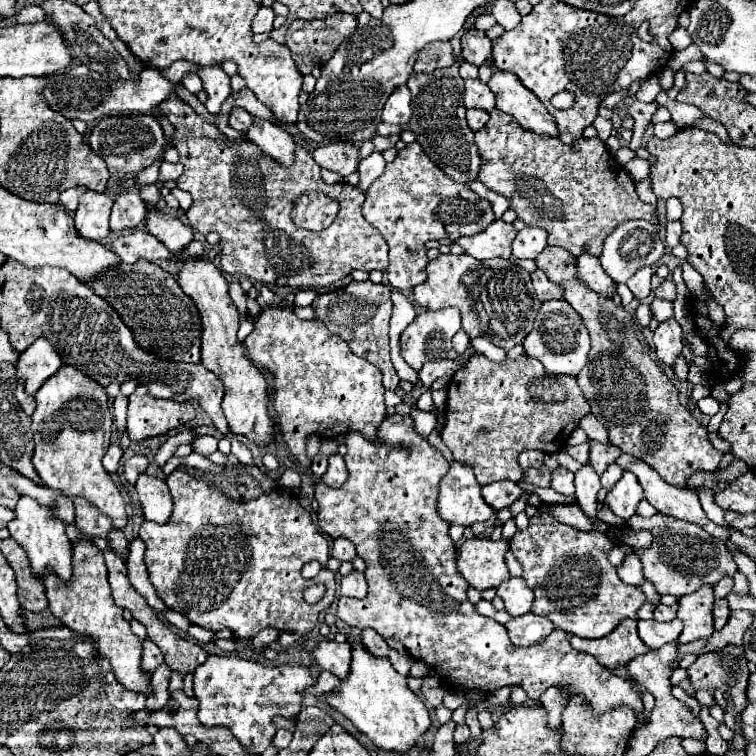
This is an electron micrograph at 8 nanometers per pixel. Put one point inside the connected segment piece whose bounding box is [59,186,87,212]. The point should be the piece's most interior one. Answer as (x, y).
(69, 198)

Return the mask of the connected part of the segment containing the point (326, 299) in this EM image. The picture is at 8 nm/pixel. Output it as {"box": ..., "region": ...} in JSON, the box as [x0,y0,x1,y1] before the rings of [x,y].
{"box":[313,282,399,390],"region":[[[351,282],[347,288],[321,294],[313,302],[317,318],[327,324],[329,332],[341,336],[349,348],[359,356],[375,364],[383,374],[383,386],[387,390],[395,390],[399,386],[399,376],[389,358],[389,318],[391,318],[391,290],[385,284],[367,282]]]}

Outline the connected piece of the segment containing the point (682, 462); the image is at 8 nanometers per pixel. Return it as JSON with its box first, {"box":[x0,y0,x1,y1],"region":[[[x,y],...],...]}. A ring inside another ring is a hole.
{"box":[535,245,723,488],"region":[[[550,245],[535,260],[537,268],[543,270],[551,282],[563,286],[563,298],[583,318],[591,334],[589,360],[579,372],[577,384],[583,390],[593,416],[607,428],[609,442],[647,462],[675,488],[687,488],[689,476],[699,470],[715,472],[723,454],[709,444],[707,430],[679,404],[679,392],[651,360],[643,332],[639,332],[639,326],[623,306],[615,306],[611,298],[591,292],[577,280],[575,262],[577,258],[571,252]]]}

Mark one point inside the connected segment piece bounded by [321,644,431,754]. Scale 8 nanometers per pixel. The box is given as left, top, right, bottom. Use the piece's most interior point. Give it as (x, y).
(375, 697)

